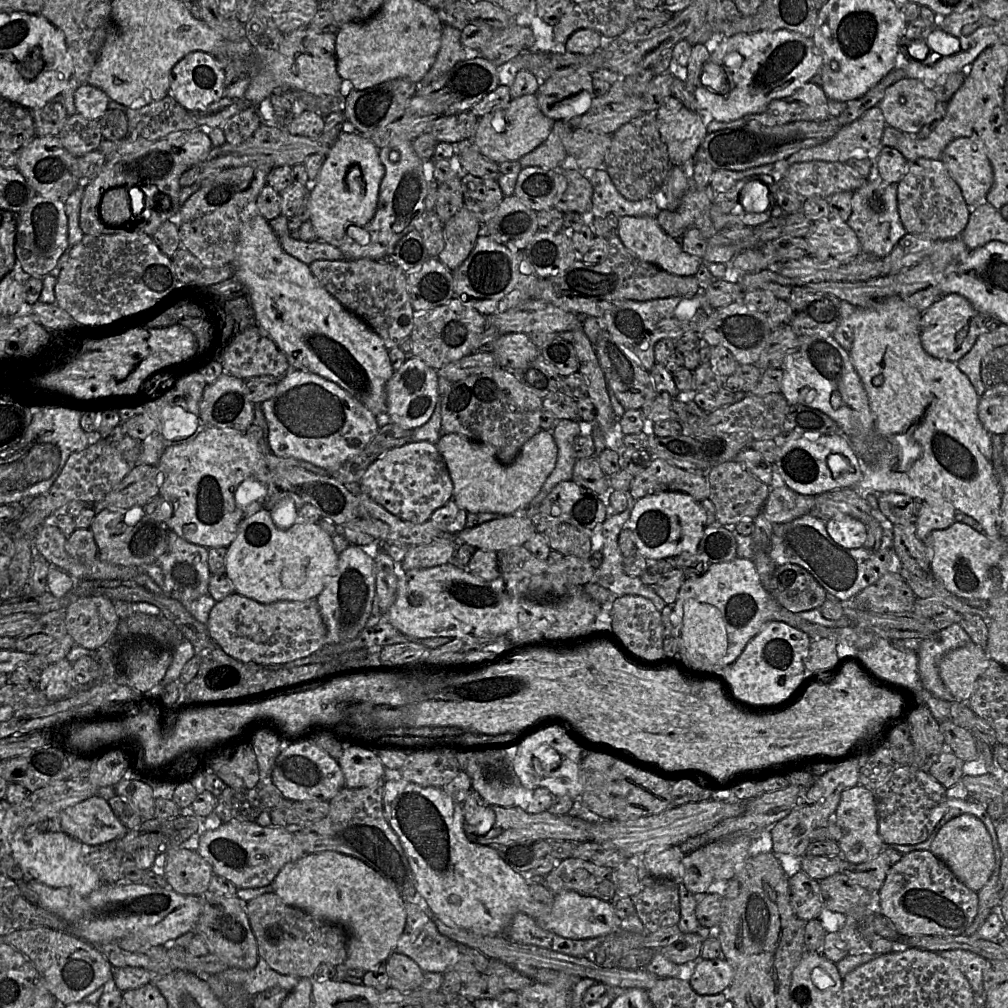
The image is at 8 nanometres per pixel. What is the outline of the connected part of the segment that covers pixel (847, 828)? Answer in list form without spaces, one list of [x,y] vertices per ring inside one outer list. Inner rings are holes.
[[[861,785],[846,789],[840,798],[833,820],[841,829],[842,837],[839,840],[843,860],[851,864],[869,862],[877,857],[885,847],[878,832],[878,819],[874,792]],[[854,844],[861,844],[859,852],[853,852]]]

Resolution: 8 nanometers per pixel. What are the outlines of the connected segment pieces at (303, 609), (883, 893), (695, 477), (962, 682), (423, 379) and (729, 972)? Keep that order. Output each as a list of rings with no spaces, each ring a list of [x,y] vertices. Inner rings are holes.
[[[233,593],[215,603],[206,626],[227,655],[244,663],[279,665],[310,656],[327,644],[327,631],[316,599],[262,604]]]
[[[918,850],[903,854],[900,861],[891,865],[886,879],[879,890],[879,911],[891,920],[902,936],[963,935],[978,913],[978,894],[965,886],[951,869],[930,850]]]
[[[652,458],[650,464],[634,477],[629,493],[637,501],[659,492],[678,491],[700,502],[709,496],[706,474],[679,468],[661,458]]]
[[[975,643],[954,649],[942,658],[939,675],[956,701],[969,701],[990,659],[986,649]]]
[[[417,357],[407,359],[394,372],[386,384],[386,414],[384,419],[406,429],[416,429],[424,425],[432,416],[438,398],[437,370],[426,365]]]
[[[724,958],[704,959],[695,968],[689,983],[699,995],[726,992],[734,979],[734,969]]]

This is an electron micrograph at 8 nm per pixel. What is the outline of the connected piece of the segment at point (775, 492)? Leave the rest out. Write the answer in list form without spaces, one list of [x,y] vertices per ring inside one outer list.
[[[786,486],[770,489],[761,512],[774,525],[787,523],[811,514],[816,507],[816,497],[798,494]]]

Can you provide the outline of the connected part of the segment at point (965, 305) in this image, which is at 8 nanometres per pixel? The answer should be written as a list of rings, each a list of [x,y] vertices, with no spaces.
[[[944,294],[924,312],[921,312],[919,327],[923,349],[931,356],[957,363],[975,344],[980,328],[974,324],[976,310],[959,294]]]

